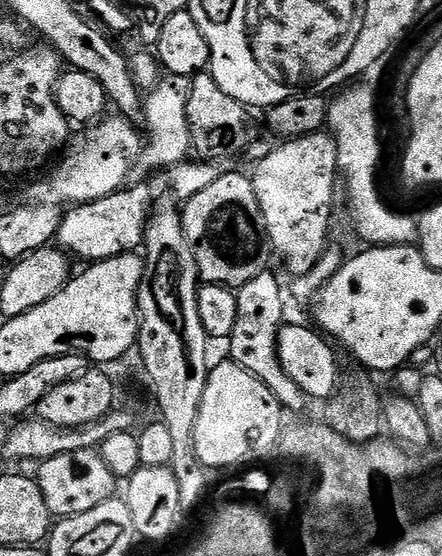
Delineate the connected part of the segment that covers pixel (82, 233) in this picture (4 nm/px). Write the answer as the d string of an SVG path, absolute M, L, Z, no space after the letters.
M147 183L125 186L106 198L69 207L63 213L56 235L59 247L69 257L77 256L83 262L109 260L125 252L136 252L143 245L144 231L148 229L148 218L154 207L148 187Z

